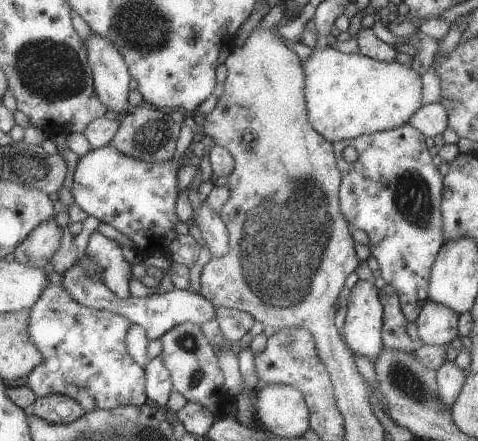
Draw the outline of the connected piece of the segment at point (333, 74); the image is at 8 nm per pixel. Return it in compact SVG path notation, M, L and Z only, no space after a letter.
M327 46L313 49L302 70L309 123L332 144L405 125L424 104L422 75L397 61L380 62Z

